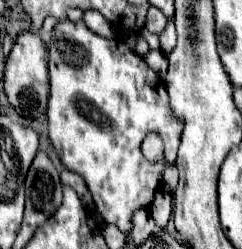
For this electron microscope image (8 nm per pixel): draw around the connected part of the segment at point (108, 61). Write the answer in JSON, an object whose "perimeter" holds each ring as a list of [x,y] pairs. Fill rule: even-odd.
{"perimeter":[[[61,20],[57,22],[57,26],[53,28],[53,38],[51,42],[47,44],[47,50],[49,50],[49,104],[47,104],[47,122],[49,122],[49,140],[57,152],[57,156],[61,158],[63,166],[81,174],[93,194],[93,202],[95,202],[95,208],[97,212],[101,214],[101,218],[107,222],[107,224],[115,224],[121,232],[127,232],[131,228],[131,214],[133,210],[141,208],[141,206],[149,206],[151,200],[153,200],[153,192],[159,188],[159,182],[161,182],[161,174],[163,174],[163,168],[165,168],[165,162],[175,162],[175,156],[177,156],[177,148],[179,148],[179,136],[181,136],[181,124],[171,116],[171,108],[169,108],[169,100],[167,100],[167,92],[165,92],[165,86],[159,82],[159,78],[155,78],[155,72],[147,66],[147,62],[137,56],[135,52],[127,50],[119,40],[107,40],[95,32],[91,32],[83,22],[71,22],[71,20]],[[149,132],[157,132],[165,144],[165,162],[149,162],[143,152],[141,152],[141,144],[145,140],[145,136]]]}

